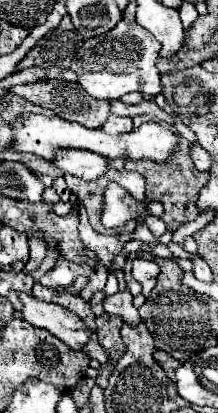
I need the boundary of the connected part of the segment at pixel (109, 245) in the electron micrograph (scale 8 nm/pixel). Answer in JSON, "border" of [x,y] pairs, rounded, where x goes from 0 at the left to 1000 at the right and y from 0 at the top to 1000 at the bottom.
{"border":[[[353,484],[358,506],[362,506],[362,567],[372,567],[372,581],[390,591],[399,605],[436,610],[445,625],[491,644],[500,659],[528,659],[537,678],[546,678],[546,702],[573,702],[573,678],[564,678],[564,663],[555,654],[518,649],[518,630],[537,615],[555,615],[564,605],[564,591],[528,576],[528,571],[482,571],[482,567],[454,567],[417,552],[408,542],[408,528],[394,513],[390,501],[367,484]]]}

